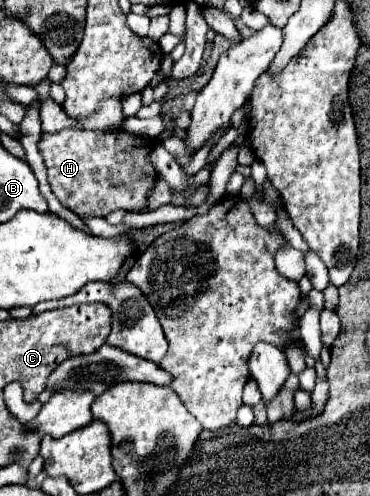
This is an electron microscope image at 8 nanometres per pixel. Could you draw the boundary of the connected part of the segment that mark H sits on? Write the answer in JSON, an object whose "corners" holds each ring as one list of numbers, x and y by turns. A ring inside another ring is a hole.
{"corners":[[79,127,63,129,59,133,43,133,39,137,39,153,45,159,47,165,47,177,51,191,55,197,73,213,77,215,95,215,95,217,105,217,107,213,115,209,125,209,125,211,135,211,135,213,145,213,147,211,147,193,151,193,151,187,155,187,155,167,151,167,151,151,153,151,155,141,143,135,133,135,127,133,125,129,105,129,105,131,87,131]]}

